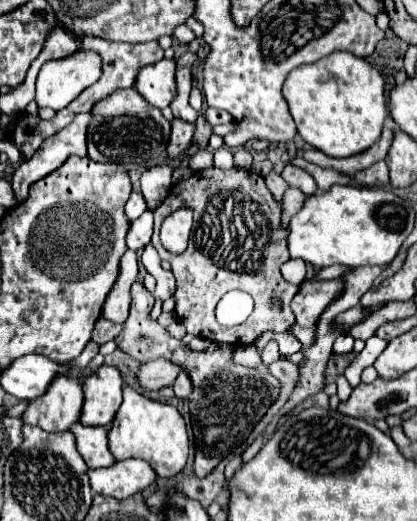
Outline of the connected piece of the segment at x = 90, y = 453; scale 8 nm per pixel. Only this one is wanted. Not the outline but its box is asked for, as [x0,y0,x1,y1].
[73,423,115,469]

